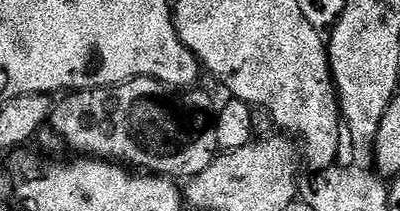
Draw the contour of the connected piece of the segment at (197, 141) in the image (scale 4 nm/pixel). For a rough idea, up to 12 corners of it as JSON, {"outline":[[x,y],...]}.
{"outline":[[155,78],[77,90],[49,130],[80,155],[186,180],[217,106]]}

